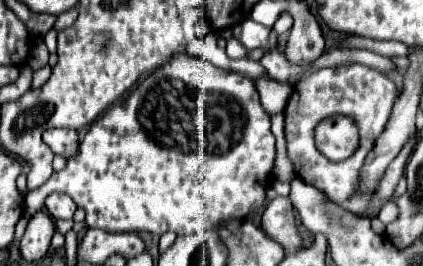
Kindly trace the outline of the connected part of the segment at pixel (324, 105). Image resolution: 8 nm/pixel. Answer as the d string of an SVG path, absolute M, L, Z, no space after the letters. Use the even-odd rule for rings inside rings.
M357 62L321 68L317 72L311 72L309 76L301 78L295 84L293 94L285 106L287 156L293 162L295 174L303 182L323 190L327 196L333 196L333 200L339 206L355 212L359 218L367 218L367 214L371 214L369 206L371 206L375 192L357 194L357 186L361 180L361 168L365 164L367 154L373 150L375 140L385 130L385 124L391 116L391 108L393 108L397 96L399 96L399 90L393 80L389 80L385 74L381 74L369 66L357 64ZM323 114L351 114L357 120L361 146L353 158L343 160L343 162L331 162L315 148L313 128L323 120Z

